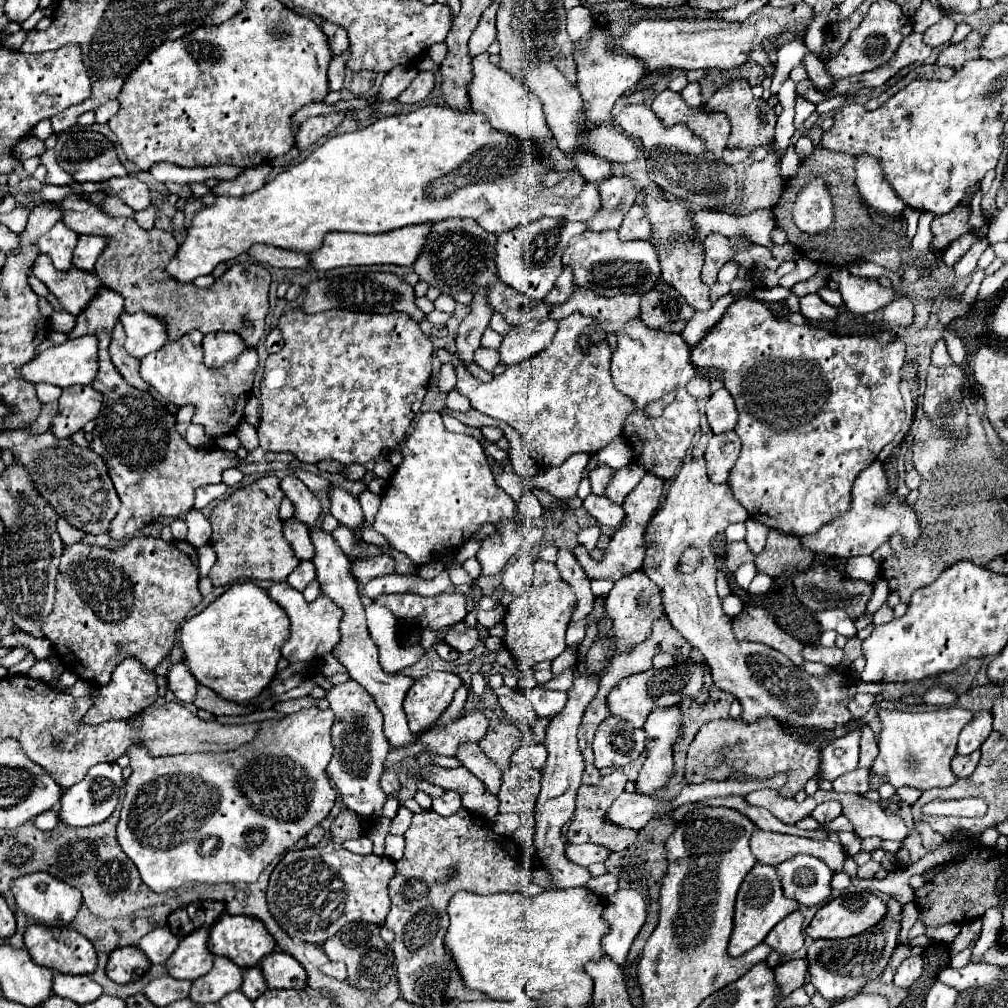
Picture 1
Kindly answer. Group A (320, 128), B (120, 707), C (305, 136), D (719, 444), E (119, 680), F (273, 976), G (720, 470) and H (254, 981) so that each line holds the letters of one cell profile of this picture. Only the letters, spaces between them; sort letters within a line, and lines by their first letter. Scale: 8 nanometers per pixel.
A C
B E
D G
F
H

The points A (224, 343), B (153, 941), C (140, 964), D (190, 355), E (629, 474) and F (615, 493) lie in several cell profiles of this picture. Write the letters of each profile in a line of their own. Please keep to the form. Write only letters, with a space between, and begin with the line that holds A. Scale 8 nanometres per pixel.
A
B
C
D
E F

